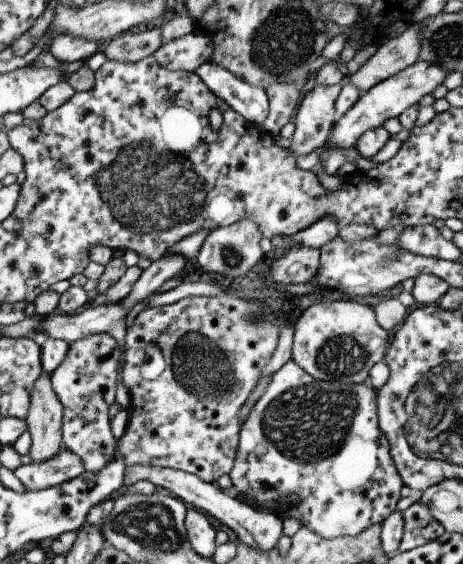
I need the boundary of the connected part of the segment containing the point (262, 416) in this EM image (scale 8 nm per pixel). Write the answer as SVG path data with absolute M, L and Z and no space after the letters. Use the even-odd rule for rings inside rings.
M288 359L288 363L273 373L265 392L243 422L236 463L229 475L240 493L238 499L250 505L258 503L280 519L296 519L300 527L324 539L354 537L371 525L381 525L395 510L403 483L390 457L389 443L378 429L375 399L375 390L368 382L346 385L318 381ZM292 493L296 495L294 505L280 501Z

